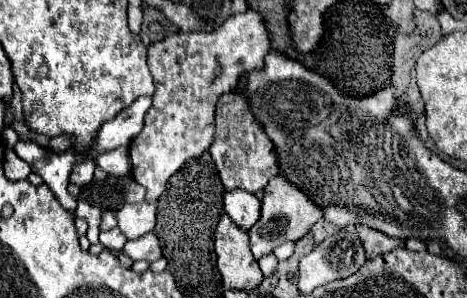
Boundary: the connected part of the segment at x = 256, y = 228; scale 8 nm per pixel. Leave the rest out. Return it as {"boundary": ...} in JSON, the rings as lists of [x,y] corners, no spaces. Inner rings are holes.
{"boundary":[[[278,174],[276,178],[272,178],[268,182],[268,186],[264,188],[264,198],[262,198],[262,216],[260,220],[248,230],[250,236],[250,246],[252,246],[252,254],[256,258],[270,254],[276,246],[284,244],[284,242],[296,242],[300,238],[304,238],[310,228],[322,218],[322,210],[298,188],[294,186],[286,176]]]}

